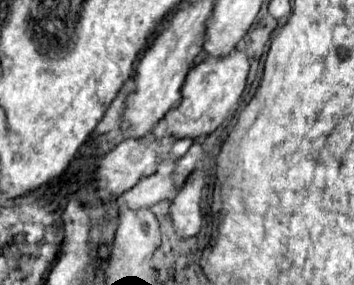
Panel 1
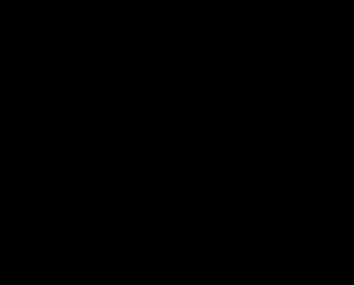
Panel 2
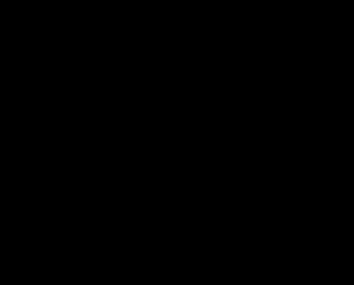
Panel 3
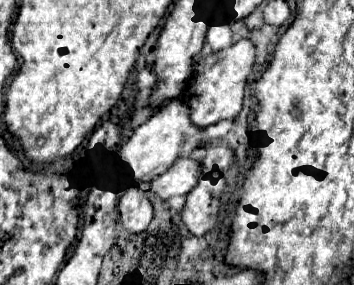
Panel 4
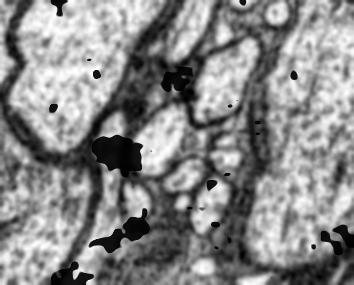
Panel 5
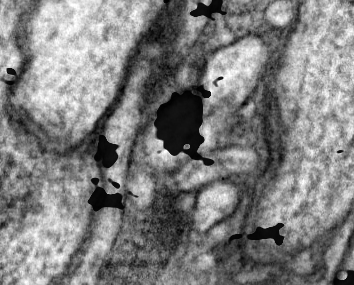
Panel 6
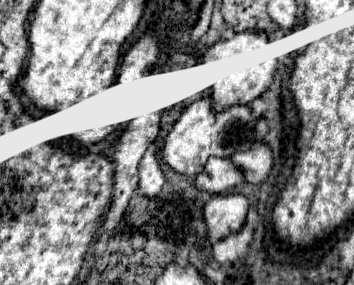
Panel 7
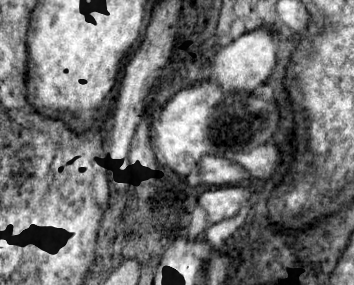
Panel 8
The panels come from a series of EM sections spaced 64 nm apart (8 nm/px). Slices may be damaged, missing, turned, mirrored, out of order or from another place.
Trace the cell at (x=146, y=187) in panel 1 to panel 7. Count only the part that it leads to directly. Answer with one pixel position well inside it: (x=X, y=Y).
(x=219, y=175)

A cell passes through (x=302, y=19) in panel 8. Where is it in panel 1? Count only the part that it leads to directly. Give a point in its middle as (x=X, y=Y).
(x=279, y=6)

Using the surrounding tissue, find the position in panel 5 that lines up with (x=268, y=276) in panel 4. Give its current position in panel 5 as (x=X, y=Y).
(x=269, y=282)

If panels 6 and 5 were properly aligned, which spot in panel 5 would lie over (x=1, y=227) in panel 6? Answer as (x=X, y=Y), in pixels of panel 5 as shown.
(x=1, y=229)

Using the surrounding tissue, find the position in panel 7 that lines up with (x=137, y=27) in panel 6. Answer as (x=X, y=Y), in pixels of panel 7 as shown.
(x=134, y=19)

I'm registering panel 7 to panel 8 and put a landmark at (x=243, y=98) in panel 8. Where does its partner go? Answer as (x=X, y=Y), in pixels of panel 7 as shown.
(x=248, y=102)

